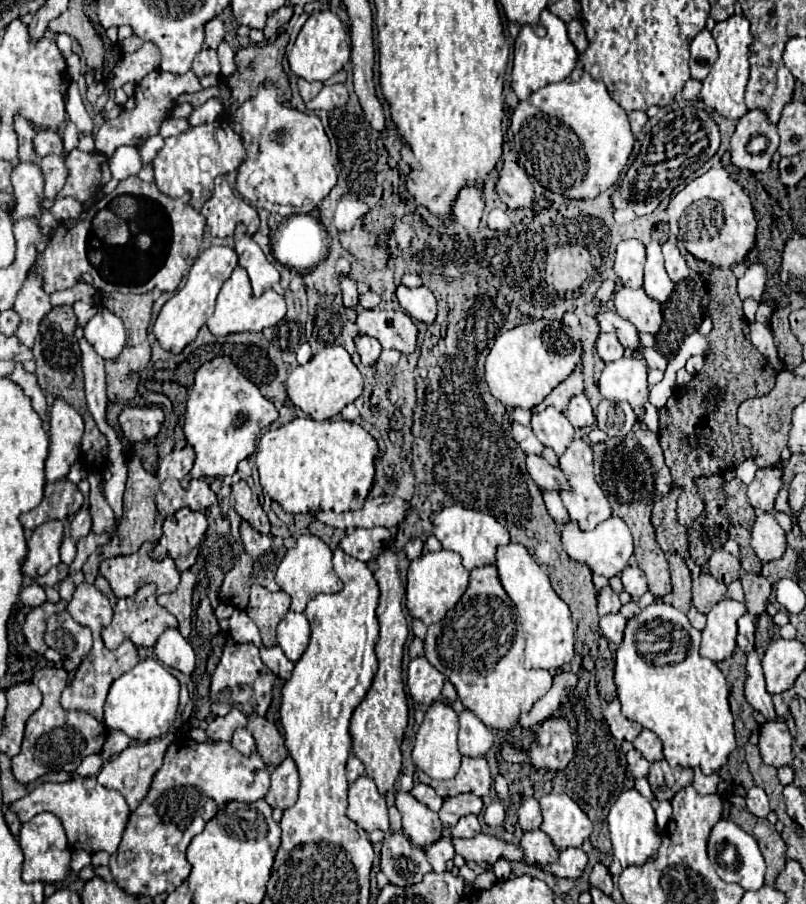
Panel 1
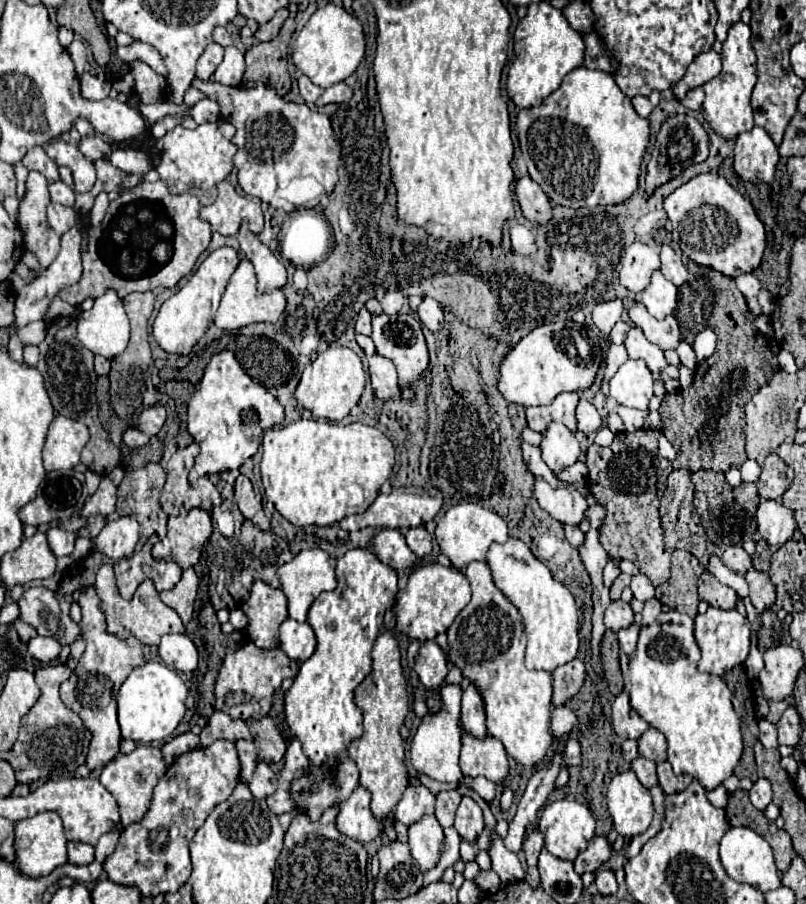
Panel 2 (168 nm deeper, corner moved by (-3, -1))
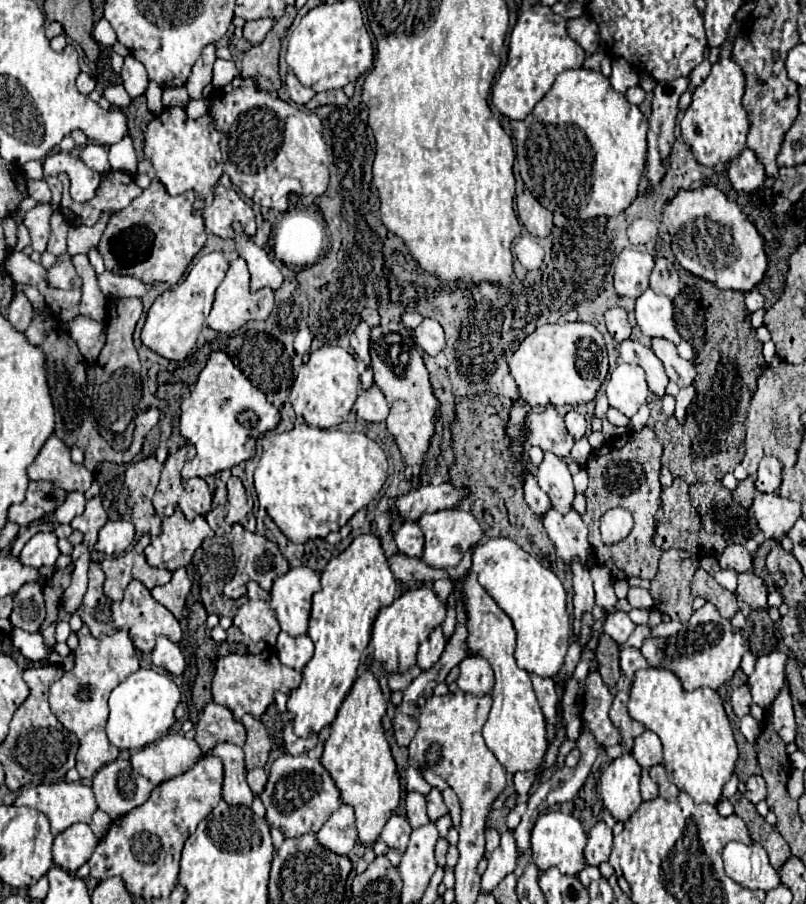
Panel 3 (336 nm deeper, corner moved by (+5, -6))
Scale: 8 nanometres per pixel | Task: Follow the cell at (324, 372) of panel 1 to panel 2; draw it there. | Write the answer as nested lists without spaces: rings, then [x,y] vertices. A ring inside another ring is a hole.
[[[328,347],[304,369],[302,379],[296,387],[296,399],[304,409],[308,409],[318,419],[342,421],[360,401],[364,385],[366,373],[360,357],[348,347]]]

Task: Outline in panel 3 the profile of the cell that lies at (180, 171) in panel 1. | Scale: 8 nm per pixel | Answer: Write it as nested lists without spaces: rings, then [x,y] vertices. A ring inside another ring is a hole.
[[[166,108],[148,124],[144,154],[152,162],[156,178],[164,184],[170,196],[184,194],[186,190],[204,196],[218,184],[224,164],[218,146],[218,132],[214,132],[212,124],[214,120],[210,114],[198,120],[188,120],[184,108]]]

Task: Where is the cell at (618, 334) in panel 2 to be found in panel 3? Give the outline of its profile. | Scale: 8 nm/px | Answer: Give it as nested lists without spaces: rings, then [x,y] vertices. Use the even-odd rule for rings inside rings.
[[[610,308],[604,316],[606,316],[606,328],[608,328],[608,332],[612,334],[612,338],[616,342],[622,342],[630,336],[632,328],[630,328],[628,316],[622,308]]]

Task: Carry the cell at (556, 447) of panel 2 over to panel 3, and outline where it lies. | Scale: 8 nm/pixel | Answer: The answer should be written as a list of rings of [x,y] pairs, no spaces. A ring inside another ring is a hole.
[[[544,452],[544,460],[538,466],[536,480],[540,488],[550,496],[552,506],[566,514],[572,508],[574,500],[574,486],[572,486],[572,474],[568,470],[568,464],[554,456],[554,452]]]

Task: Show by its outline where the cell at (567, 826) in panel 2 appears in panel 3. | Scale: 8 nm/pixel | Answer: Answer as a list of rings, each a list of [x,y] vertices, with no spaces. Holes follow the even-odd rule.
[[[560,810],[546,812],[538,816],[534,828],[532,828],[532,860],[540,870],[558,868],[562,874],[578,874],[586,862],[584,862],[584,846],[586,846],[586,834],[582,824],[572,814],[562,814]]]

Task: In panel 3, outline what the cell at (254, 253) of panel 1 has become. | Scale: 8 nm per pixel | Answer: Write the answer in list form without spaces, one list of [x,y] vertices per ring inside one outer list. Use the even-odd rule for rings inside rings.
[[[234,222],[232,224],[234,232],[236,232],[236,252],[246,260],[248,264],[248,270],[250,270],[250,276],[252,276],[252,282],[250,282],[250,290],[256,292],[260,288],[272,288],[272,290],[278,290],[282,286],[282,274],[280,270],[276,268],[276,264],[268,258],[268,254],[258,248],[250,236],[244,234],[240,223]]]

